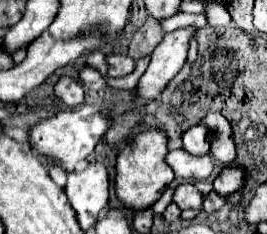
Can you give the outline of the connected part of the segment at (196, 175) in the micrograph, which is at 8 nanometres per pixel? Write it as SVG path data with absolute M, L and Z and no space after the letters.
M171 150L167 154L167 164L173 168L175 176L185 178L185 180L207 180L213 172L215 160L211 154L203 156L191 156L187 150Z

